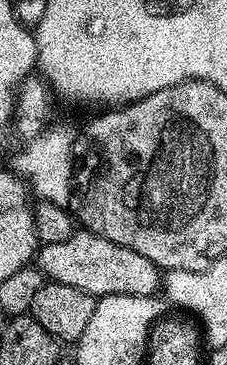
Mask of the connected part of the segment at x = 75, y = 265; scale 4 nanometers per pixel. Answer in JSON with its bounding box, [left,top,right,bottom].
[40,229,160,297]

